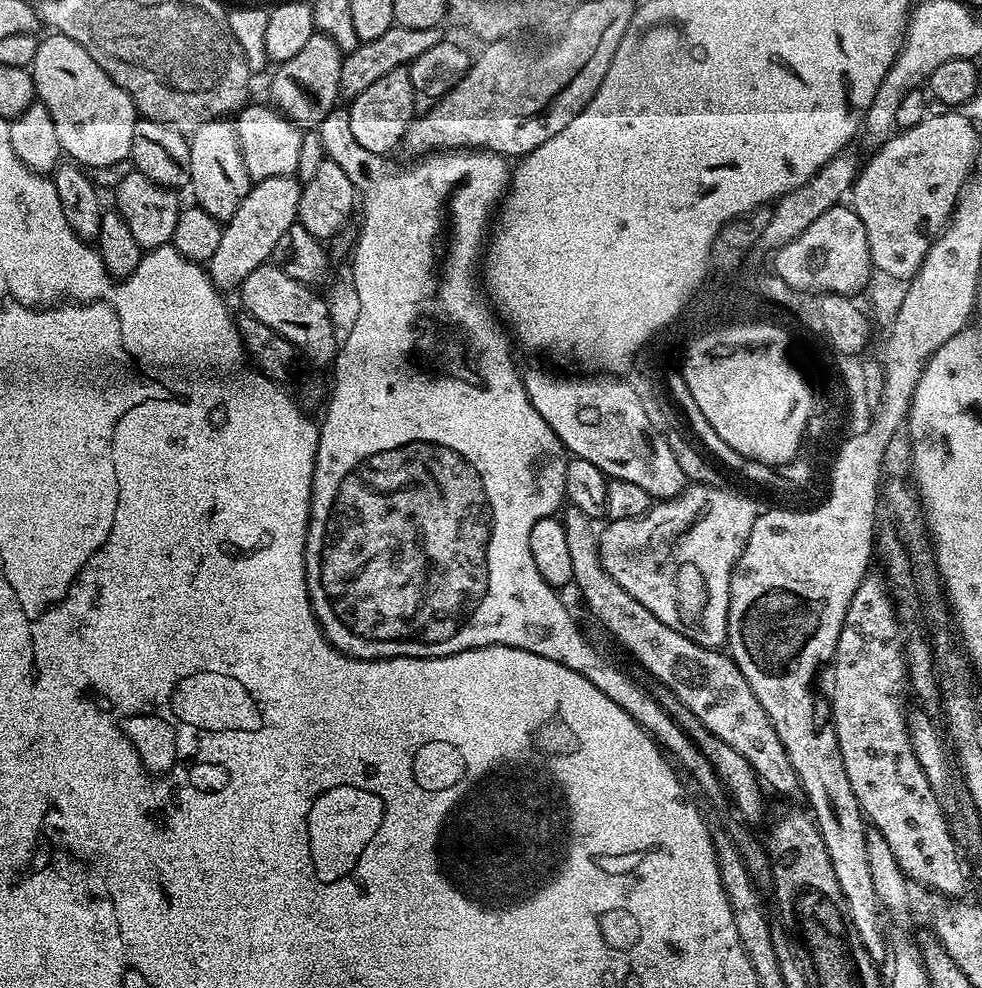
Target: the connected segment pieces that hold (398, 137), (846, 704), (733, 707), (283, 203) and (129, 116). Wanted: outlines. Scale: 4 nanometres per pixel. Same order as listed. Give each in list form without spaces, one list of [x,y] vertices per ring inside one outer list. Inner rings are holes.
[[[403,67],[378,78],[374,86],[366,86],[366,90],[362,90],[362,94],[358,94],[351,101],[352,108],[347,109],[350,130],[358,146],[381,154],[391,153],[391,148],[399,149],[404,139],[404,131],[412,123],[417,111],[416,100],[418,101],[418,93]]]
[[[865,578],[858,586],[844,619],[836,654],[830,661],[832,724],[836,727],[842,762],[846,766],[846,778],[850,778],[850,786],[858,798],[861,812],[870,821],[871,827],[880,832],[886,842],[890,842],[890,850],[907,879],[912,882],[917,880],[948,896],[944,898],[956,898],[963,893],[960,891],[964,888],[964,868],[960,865],[959,856],[961,853],[952,837],[950,820],[944,817],[946,812],[941,807],[941,797],[931,788],[912,749],[910,725],[904,721],[904,700],[900,695],[906,692],[908,670],[898,612],[885,581],[872,579]]]
[[[568,506],[563,509],[562,523],[566,546],[570,549],[572,579],[575,587],[580,587],[589,610],[654,679],[661,680],[664,688],[703,722],[706,730],[722,738],[726,746],[734,746],[769,789],[772,787],[792,800],[790,802],[803,801],[804,791],[798,782],[798,774],[794,774],[794,766],[790,766],[790,754],[786,754],[778,730],[774,730],[766,710],[762,710],[762,702],[758,702],[732,657],[714,648],[703,648],[698,642],[670,630],[670,626],[658,622],[658,618],[654,618],[634,594],[626,594],[626,590],[622,590],[600,564],[600,532],[591,517]]]
[[[290,175],[258,180],[248,189],[246,198],[242,198],[242,206],[238,206],[238,210],[234,210],[232,217],[223,225],[222,242],[218,242],[214,258],[206,261],[208,277],[217,288],[239,289],[250,270],[256,270],[258,266],[271,261],[278,238],[282,238],[282,234],[286,234],[286,230],[297,223],[301,187],[295,175]]]
[[[48,34],[52,36],[43,37],[38,46],[38,54],[34,54],[34,62],[30,66],[32,73],[32,81],[36,87],[36,100],[46,106],[46,110],[50,110],[50,118],[54,118],[54,126],[58,129],[58,142],[60,143],[60,151],[69,161],[75,162],[85,169],[93,170],[92,168],[108,168],[111,164],[120,164],[129,159],[132,154],[132,139],[134,139],[134,126],[138,119],[136,104],[133,100],[128,99],[126,90],[122,90],[113,82],[106,74],[106,70],[102,70],[102,66],[98,66],[98,62],[94,62],[94,58],[90,58],[90,54],[86,54],[77,40],[71,40],[59,34]]]

